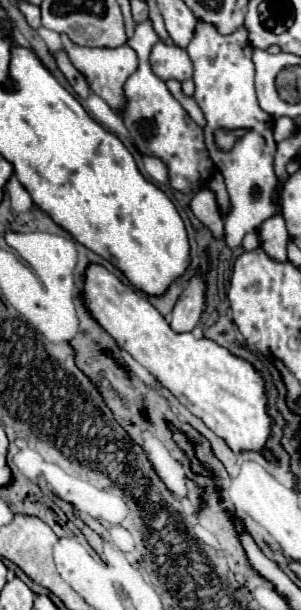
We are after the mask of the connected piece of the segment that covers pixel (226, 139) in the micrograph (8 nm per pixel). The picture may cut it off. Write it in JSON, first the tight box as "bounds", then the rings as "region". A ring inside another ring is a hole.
{"bounds":[215,130,247,152],"region":[[[217,130],[215,132],[215,144],[219,150],[223,152],[229,152],[233,148],[233,144],[243,136],[247,134],[247,130]]]}

